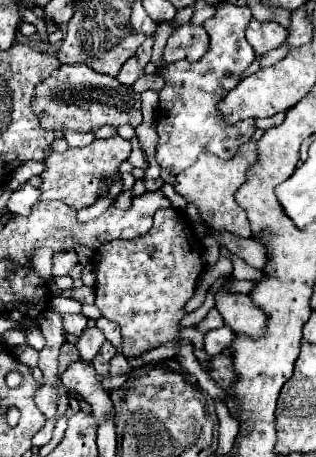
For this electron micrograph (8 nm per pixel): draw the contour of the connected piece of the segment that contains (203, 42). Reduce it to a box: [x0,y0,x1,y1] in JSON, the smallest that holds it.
[163,24,209,64]

